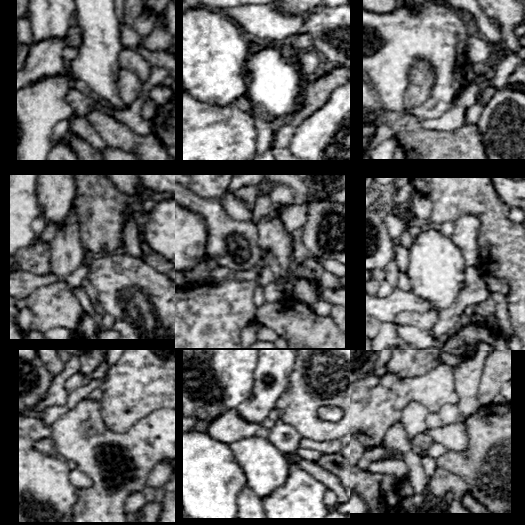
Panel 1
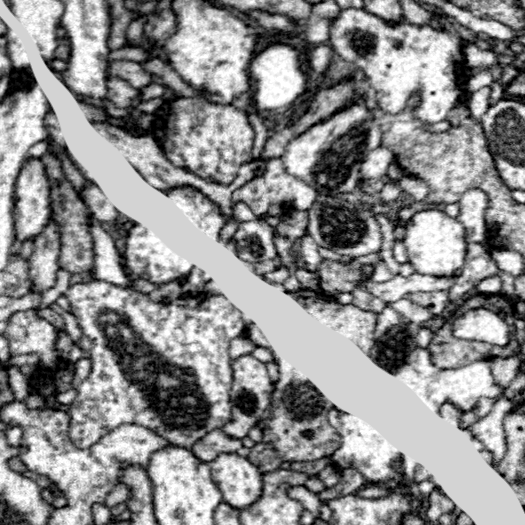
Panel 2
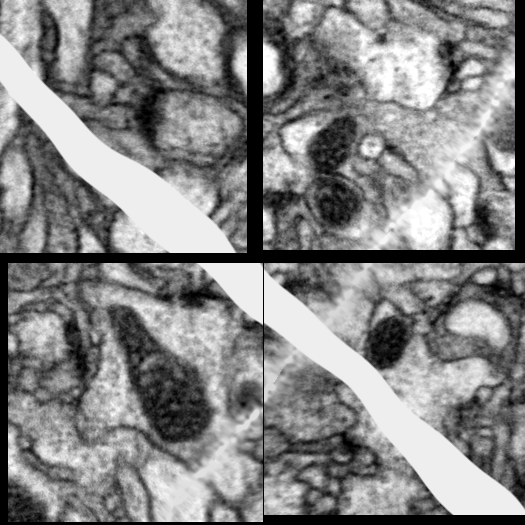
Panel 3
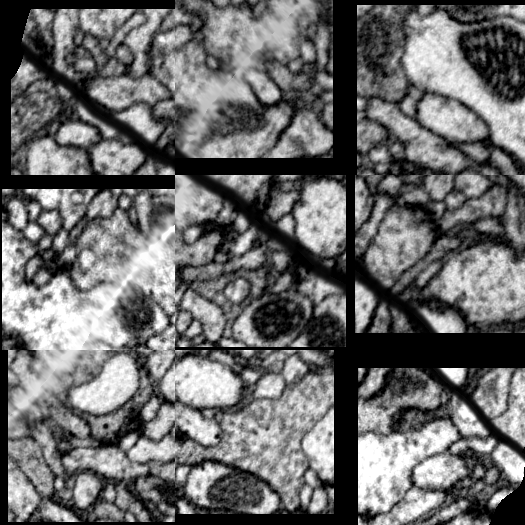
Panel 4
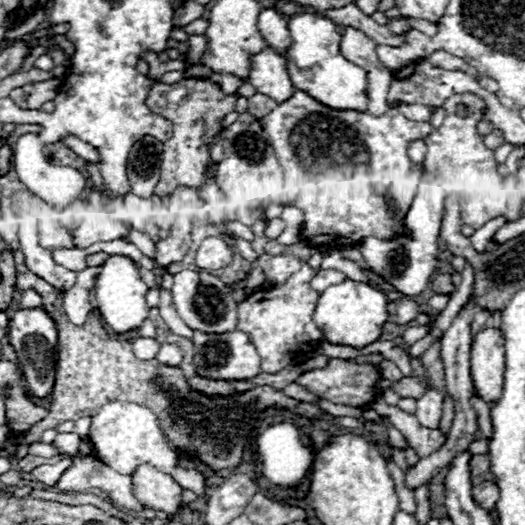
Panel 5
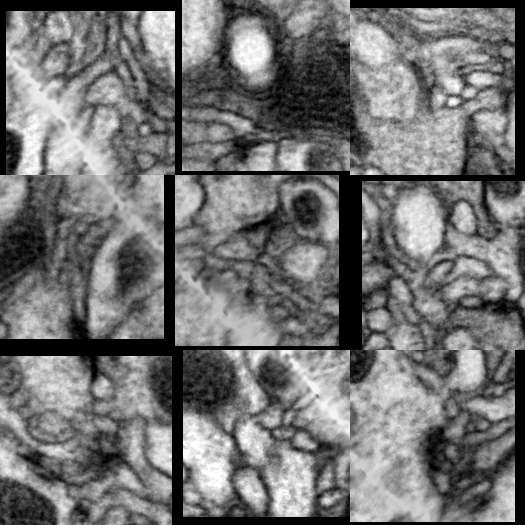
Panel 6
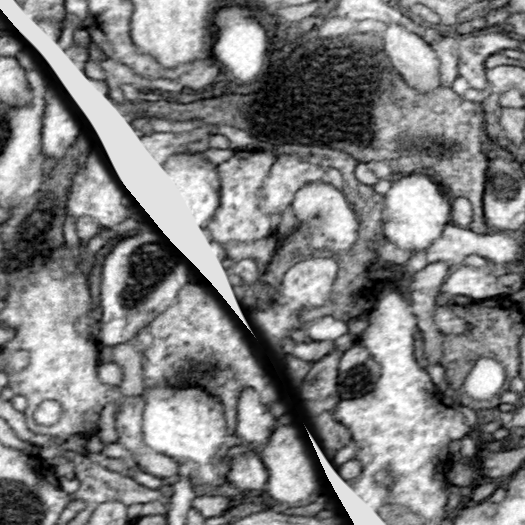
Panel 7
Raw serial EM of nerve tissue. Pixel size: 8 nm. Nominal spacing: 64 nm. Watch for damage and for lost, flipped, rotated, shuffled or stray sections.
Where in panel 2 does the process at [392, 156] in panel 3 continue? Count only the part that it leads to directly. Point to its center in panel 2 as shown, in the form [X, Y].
[411, 184]

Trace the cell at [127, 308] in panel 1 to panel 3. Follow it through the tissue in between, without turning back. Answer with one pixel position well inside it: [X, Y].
[164, 366]

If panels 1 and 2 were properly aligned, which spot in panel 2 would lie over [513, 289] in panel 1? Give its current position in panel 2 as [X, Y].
[518, 267]

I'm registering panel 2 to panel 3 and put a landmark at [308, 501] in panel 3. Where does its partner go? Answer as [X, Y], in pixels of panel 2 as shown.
[300, 521]

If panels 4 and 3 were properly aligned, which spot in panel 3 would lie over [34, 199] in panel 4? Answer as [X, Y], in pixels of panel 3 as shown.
[300, 501]

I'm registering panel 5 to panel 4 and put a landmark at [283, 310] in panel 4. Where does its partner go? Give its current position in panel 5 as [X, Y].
[215, 303]

